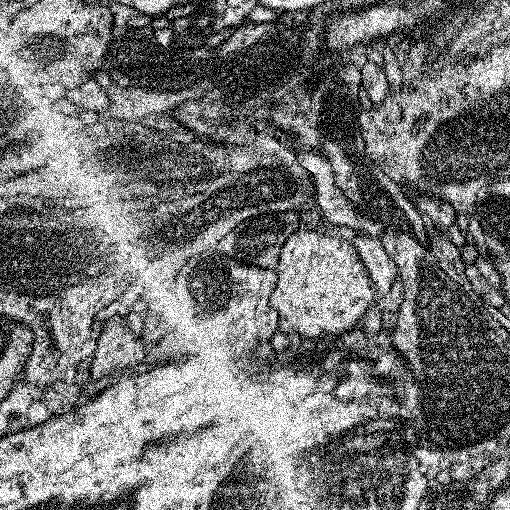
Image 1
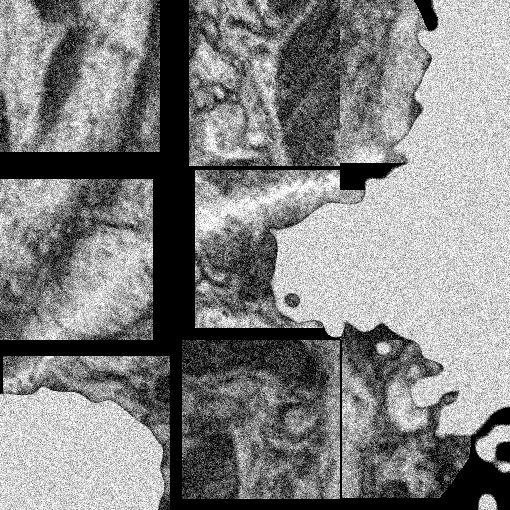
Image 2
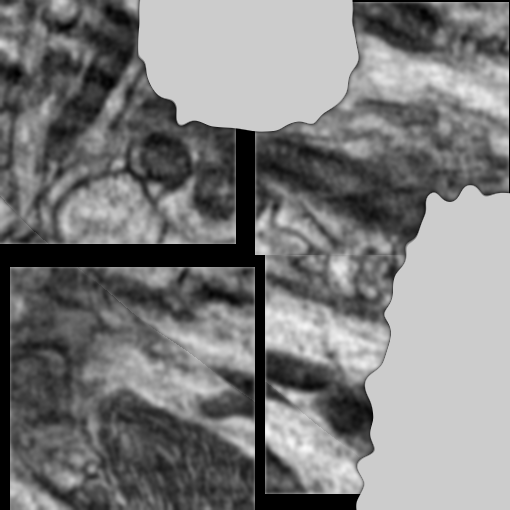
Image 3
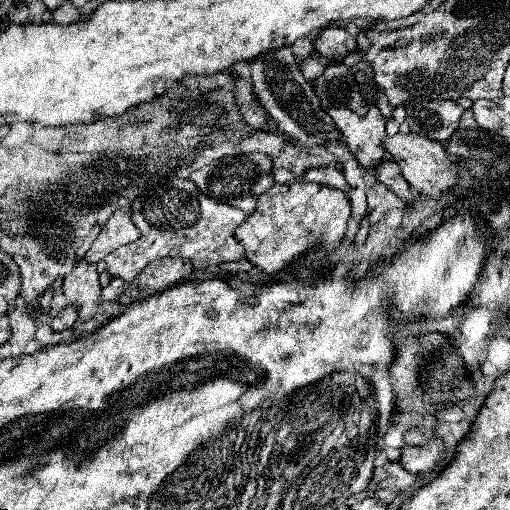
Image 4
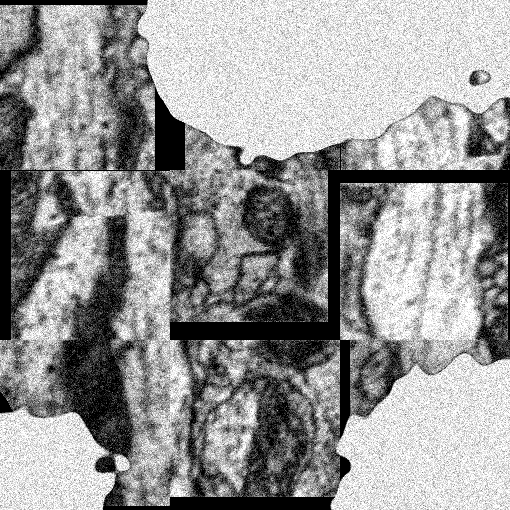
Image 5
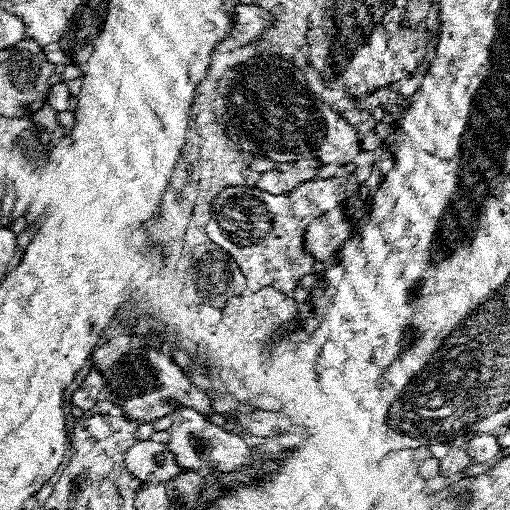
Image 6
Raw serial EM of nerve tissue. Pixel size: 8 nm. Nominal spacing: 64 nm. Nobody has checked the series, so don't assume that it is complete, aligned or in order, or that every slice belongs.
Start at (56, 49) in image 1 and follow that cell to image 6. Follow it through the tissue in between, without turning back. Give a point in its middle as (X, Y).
(13, 81)

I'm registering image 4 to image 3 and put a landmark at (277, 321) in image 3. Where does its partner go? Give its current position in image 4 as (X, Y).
(154, 334)

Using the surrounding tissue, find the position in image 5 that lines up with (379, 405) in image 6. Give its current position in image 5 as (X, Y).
(34, 110)

